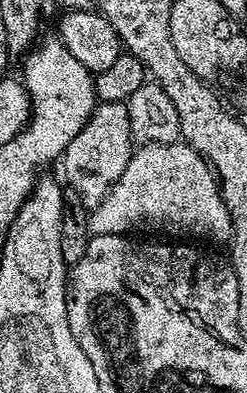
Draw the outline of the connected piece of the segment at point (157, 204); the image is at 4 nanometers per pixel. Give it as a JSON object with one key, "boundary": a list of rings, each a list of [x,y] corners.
{"boundary":[[[176,142],[173,144],[145,144],[136,147],[132,151],[129,162],[125,166],[125,170],[121,174],[121,178],[117,178],[117,182],[109,190],[109,194],[101,201],[98,208],[90,213],[89,223],[92,233],[96,236],[127,236],[128,234],[147,234],[143,232],[164,232],[167,238],[187,238],[183,236],[192,236],[195,240],[212,240],[215,244],[226,245],[231,238],[231,215],[223,201],[223,192],[219,188],[219,178],[214,170],[208,164],[207,159],[201,154],[197,154],[197,150],[193,150],[185,143]]]}

